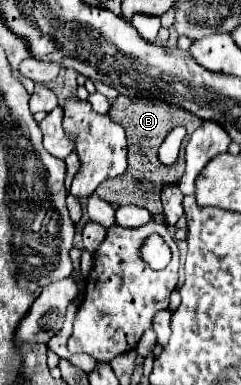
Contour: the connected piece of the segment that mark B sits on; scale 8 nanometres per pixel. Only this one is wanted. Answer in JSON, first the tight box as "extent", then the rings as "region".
{"extent":[97,97,183,213],"region":[[[119,97],[111,111],[109,117],[115,119],[115,123],[123,125],[127,129],[127,141],[129,141],[129,159],[127,159],[127,169],[121,177],[107,179],[103,185],[99,185],[97,193],[101,199],[117,205],[137,205],[143,207],[151,213],[159,211],[159,189],[165,183],[177,183],[179,177],[183,175],[183,169],[159,169],[157,161],[157,149],[159,143],[167,137],[167,133],[175,127],[171,121],[171,115],[179,115],[181,111],[175,105],[169,105],[165,101],[155,101],[155,99],[129,99],[129,97]]]}

